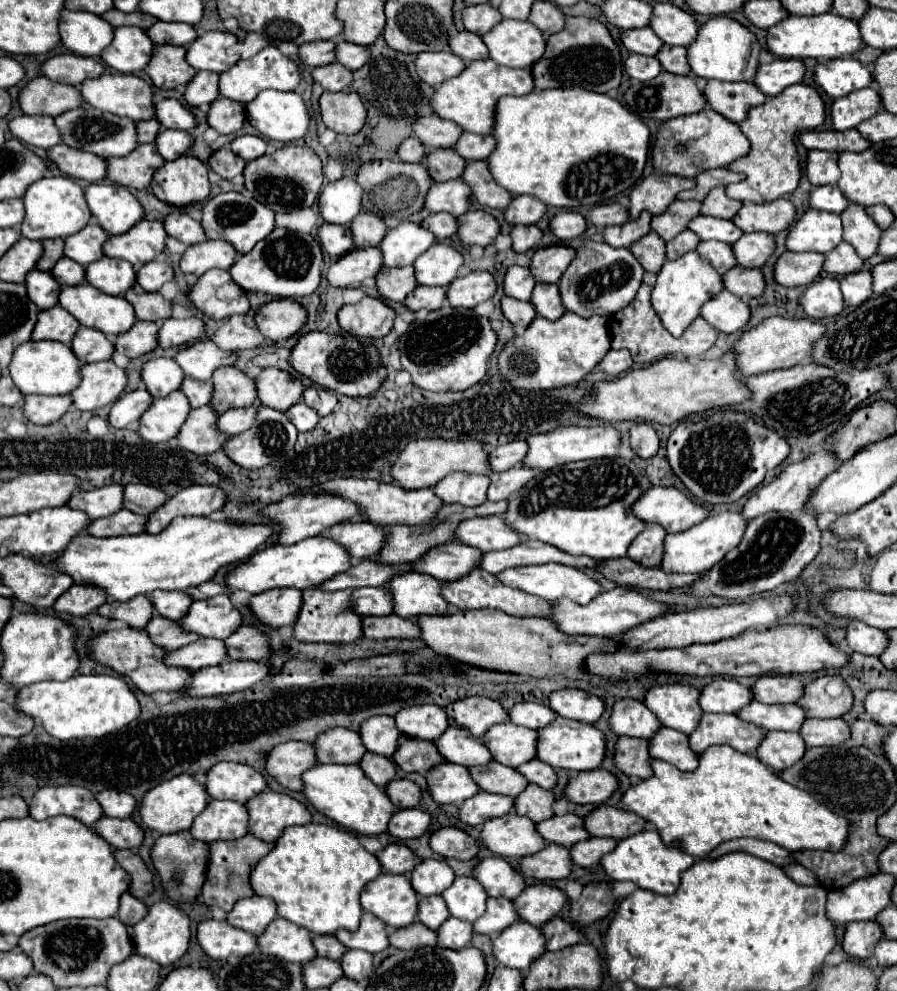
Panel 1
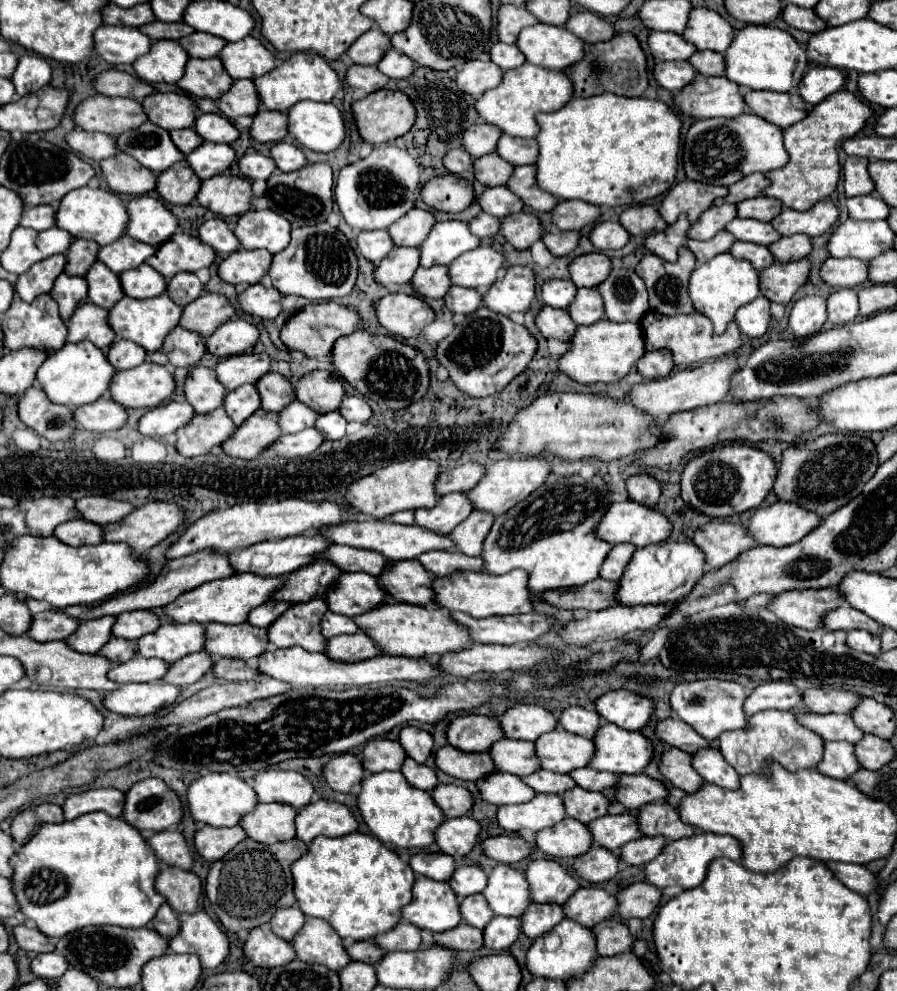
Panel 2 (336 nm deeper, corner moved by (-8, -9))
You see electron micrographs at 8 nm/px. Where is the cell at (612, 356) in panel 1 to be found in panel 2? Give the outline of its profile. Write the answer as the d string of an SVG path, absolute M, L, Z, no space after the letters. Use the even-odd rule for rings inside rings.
M654 350L654 352L646 352L638 364L636 370L648 378L648 380L656 380L656 378L664 378L670 374L670 370L674 368L672 362L672 354L668 350Z

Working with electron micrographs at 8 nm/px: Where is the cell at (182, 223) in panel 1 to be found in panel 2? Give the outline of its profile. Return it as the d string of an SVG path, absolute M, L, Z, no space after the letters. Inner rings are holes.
M220 218L206 220L198 228L198 236L206 246L210 246L218 254L230 254L230 252L238 250L238 244L240 244L238 238L234 236L234 232L230 230L230 226Z

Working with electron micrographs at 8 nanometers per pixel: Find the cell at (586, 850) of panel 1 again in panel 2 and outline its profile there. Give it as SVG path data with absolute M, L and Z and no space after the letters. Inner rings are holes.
M642 836L642 838L638 838L634 842L628 842L620 848L620 860L630 864L630 866L646 864L660 854L660 850L664 848L664 842L666 842L664 838Z

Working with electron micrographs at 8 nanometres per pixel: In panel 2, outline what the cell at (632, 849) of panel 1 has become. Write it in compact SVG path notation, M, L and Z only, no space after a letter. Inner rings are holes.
M698 832L690 838L680 838L680 840L668 842L662 848L662 852L644 866L644 874L646 874L646 880L660 890L666 886L680 886L680 888L688 890L688 888L696 888L698 884L702 884L708 864L714 858L730 858L736 862L736 860L740 860L740 856L742 856L740 844L732 836L716 836L716 834Z

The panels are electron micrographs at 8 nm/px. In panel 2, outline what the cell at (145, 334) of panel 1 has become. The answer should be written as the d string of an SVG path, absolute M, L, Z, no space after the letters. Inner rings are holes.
M176 328L172 330L162 348L148 354L150 362L154 364L160 364L160 366L194 366L202 354L206 352L206 346L204 346L204 340L196 334L196 332L190 332L190 330L184 330L184 328Z

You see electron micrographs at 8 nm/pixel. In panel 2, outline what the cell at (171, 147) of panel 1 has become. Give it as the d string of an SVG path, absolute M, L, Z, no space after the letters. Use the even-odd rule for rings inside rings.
M202 142L194 152L186 156L188 164L196 172L200 180L212 178L226 170L234 160L234 150L228 144L214 144L214 142Z

